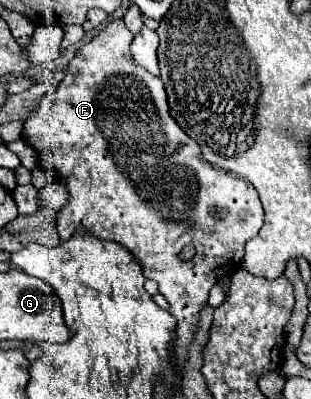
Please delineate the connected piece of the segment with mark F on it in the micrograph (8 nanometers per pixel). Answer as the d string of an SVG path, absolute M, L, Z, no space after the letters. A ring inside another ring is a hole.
M115 19L89 43L81 45L67 67L65 79L41 99L37 111L25 121L23 141L39 151L41 169L63 181L71 193L69 203L57 215L57 231L61 241L67 241L79 229L99 239L117 241L135 255L145 277L157 281L159 293L169 301L169 311L177 317L177 339L173 351L175 363L181 367L185 361L185 347L193 339L193 329L199 321L199 311L209 299L209 289L217 283L219 275L231 275L241 267L239 263L243 259L245 243L257 235L263 225L263 207L255 187L249 181L243 181L209 162L199 165L199 173L211 173L211 177L219 181L219 185L215 185L215 189L219 189L215 197L231 197L231 193L237 193L235 205L229 209L228 216L223 217L222 221L216 220L207 205L199 207L199 203L193 199L197 193L187 193L187 181L183 181L187 177L179 175L179 167L187 167L187 163L193 161L203 163L205 159L199 151L199 145L187 135L181 143L183 135L169 115L163 81L147 73L147 69L133 59L129 51L131 41L133 35L125 27L123 19ZM185 247L193 247L195 255L181 259L181 251Z

